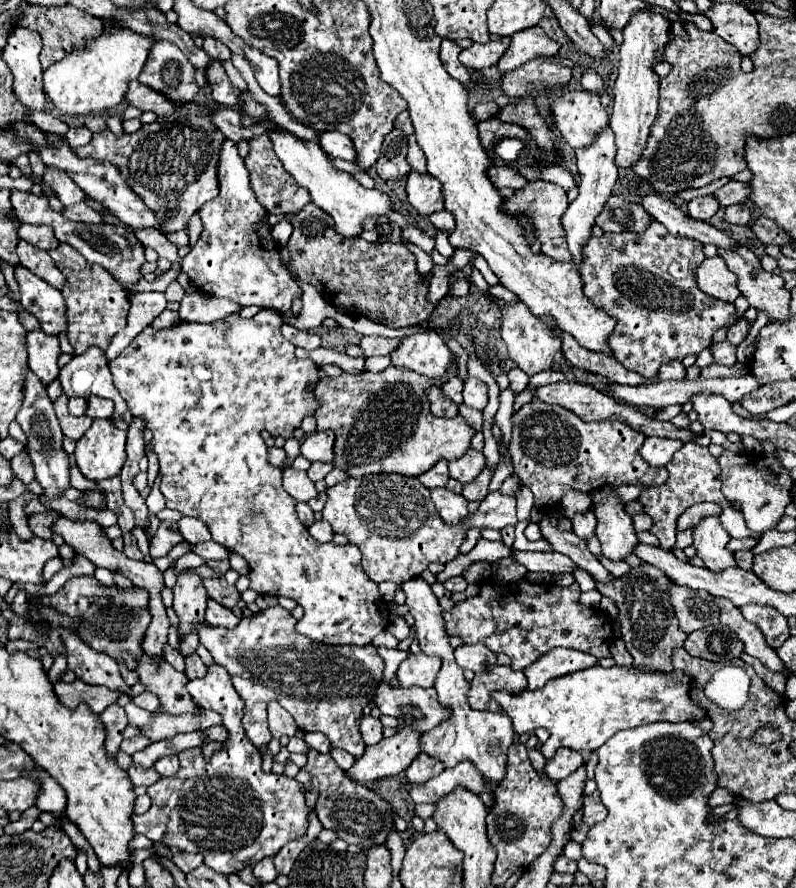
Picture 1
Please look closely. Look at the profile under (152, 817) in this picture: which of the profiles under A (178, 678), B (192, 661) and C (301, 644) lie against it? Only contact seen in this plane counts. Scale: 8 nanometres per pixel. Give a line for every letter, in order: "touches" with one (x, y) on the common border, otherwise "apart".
A: touches (190, 695)
B: touches (199, 677)
C: touches (242, 701)

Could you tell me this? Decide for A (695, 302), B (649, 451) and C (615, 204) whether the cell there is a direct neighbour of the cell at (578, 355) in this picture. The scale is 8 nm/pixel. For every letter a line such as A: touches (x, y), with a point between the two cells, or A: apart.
A: touches (629, 369)
B: apart
C: apart

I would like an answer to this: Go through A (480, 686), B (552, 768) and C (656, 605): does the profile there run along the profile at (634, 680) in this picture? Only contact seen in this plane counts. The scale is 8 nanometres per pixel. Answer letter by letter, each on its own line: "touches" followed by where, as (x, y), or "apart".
A: touches (508, 693)
B: touches (568, 749)
C: touches (653, 669)

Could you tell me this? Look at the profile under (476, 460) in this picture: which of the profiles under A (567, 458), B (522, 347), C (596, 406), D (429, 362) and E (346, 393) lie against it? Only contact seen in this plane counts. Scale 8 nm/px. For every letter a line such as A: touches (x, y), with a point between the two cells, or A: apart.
A: apart
B: apart
C: apart
D: apart
E: touches (460, 456)

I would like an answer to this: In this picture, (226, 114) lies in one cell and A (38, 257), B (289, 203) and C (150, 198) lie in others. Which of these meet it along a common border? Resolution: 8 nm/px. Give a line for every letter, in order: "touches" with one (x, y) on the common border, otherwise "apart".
A: apart
B: touches (257, 136)
C: touches (216, 126)

